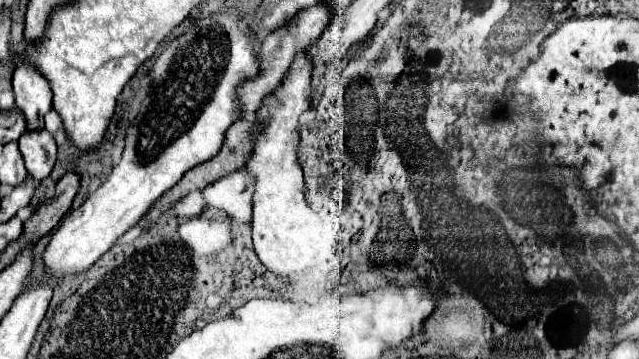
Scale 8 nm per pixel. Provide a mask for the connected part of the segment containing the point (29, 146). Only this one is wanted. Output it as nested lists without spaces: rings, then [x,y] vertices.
[[[45,129],[25,131],[17,143],[25,159],[25,167],[33,175],[33,179],[43,181],[45,177],[49,177],[55,165],[55,155],[57,155],[53,135]]]

